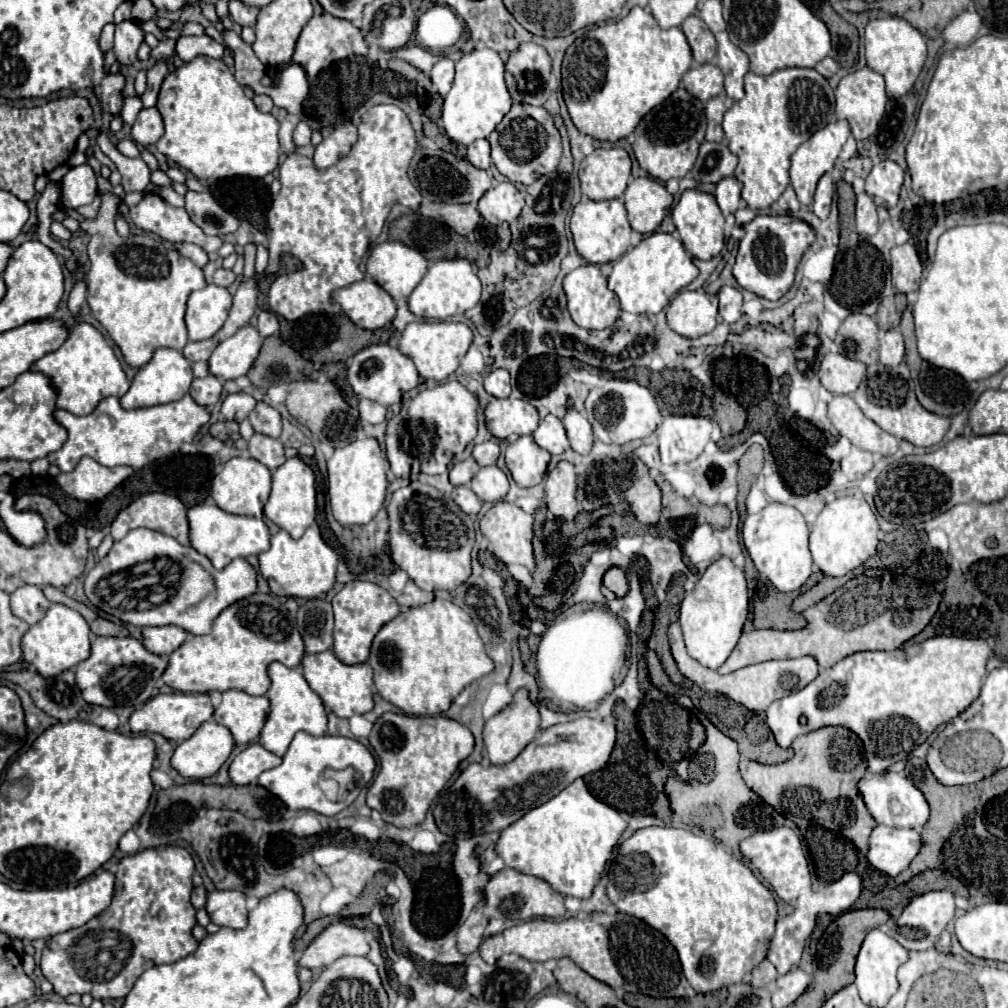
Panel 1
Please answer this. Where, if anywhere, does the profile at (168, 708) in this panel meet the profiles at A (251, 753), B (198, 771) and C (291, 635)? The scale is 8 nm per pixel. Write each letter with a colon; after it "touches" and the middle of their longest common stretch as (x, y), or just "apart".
A: apart
B: touches (194, 731)
C: touches (193, 692)

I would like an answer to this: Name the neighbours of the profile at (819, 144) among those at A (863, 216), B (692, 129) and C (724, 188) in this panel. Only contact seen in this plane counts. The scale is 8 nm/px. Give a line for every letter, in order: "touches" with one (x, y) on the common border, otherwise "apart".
A: apart
B: apart
C: apart

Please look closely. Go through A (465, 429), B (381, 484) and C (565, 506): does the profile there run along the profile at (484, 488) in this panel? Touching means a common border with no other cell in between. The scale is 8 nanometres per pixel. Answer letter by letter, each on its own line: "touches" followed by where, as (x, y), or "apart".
A: apart
B: apart
C: apart

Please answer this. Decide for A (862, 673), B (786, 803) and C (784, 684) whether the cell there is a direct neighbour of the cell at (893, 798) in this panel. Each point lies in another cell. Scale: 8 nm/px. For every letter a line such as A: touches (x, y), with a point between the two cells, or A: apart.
A: touches (871, 771)
B: touches (863, 798)
C: apart

